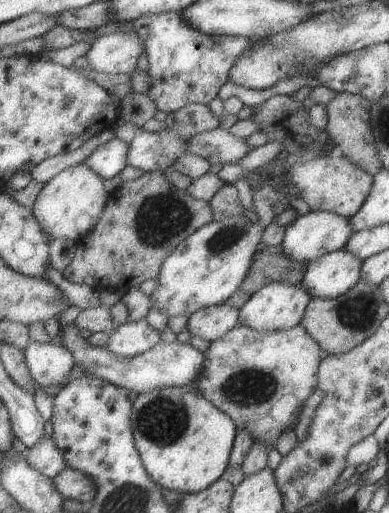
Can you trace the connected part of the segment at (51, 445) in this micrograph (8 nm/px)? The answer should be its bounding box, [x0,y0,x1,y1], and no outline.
[27,437,67,479]

